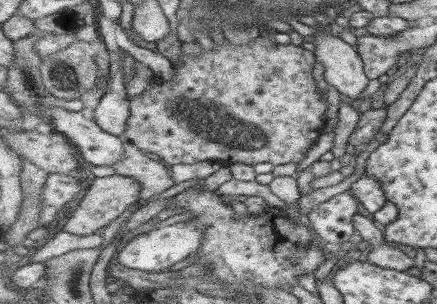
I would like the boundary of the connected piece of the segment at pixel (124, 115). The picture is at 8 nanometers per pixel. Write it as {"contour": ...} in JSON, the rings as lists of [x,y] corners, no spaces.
{"contour":[[[122,67],[118,72],[106,86],[106,93],[95,109],[95,119],[107,133],[124,137],[132,114],[132,100],[123,81]]]}

